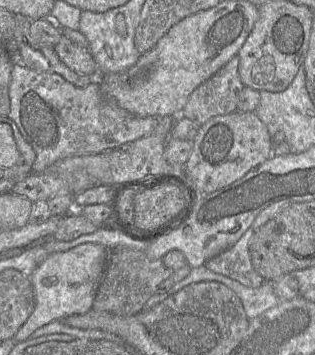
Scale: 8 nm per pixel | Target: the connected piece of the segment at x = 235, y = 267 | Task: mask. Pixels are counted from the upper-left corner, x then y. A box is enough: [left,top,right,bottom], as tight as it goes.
[204,228,265,287]

